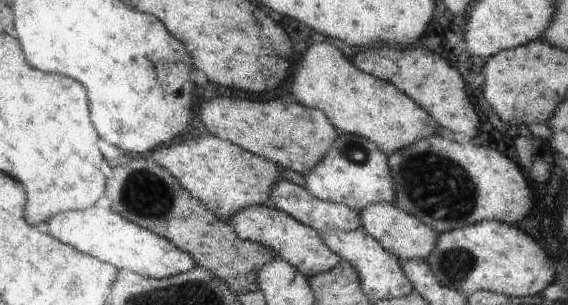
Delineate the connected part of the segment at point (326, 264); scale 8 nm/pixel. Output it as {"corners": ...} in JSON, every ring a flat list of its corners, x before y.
{"corners":[[266,205,246,207,243,211,238,211,233,215,230,223,241,239,269,247,275,252,275,256,290,263,306,278,317,275,317,273,331,271,343,261,337,253,333,253,323,243,321,235,312,227,303,225,275,207]]}

